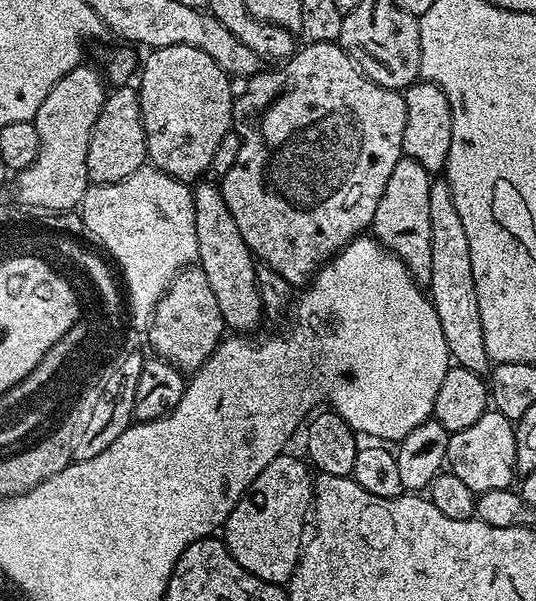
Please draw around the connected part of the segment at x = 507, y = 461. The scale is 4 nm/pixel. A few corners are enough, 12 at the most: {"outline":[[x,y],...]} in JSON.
{"outline":[[490,408],[452,431],[448,473],[476,495],[517,474],[510,418]]}

